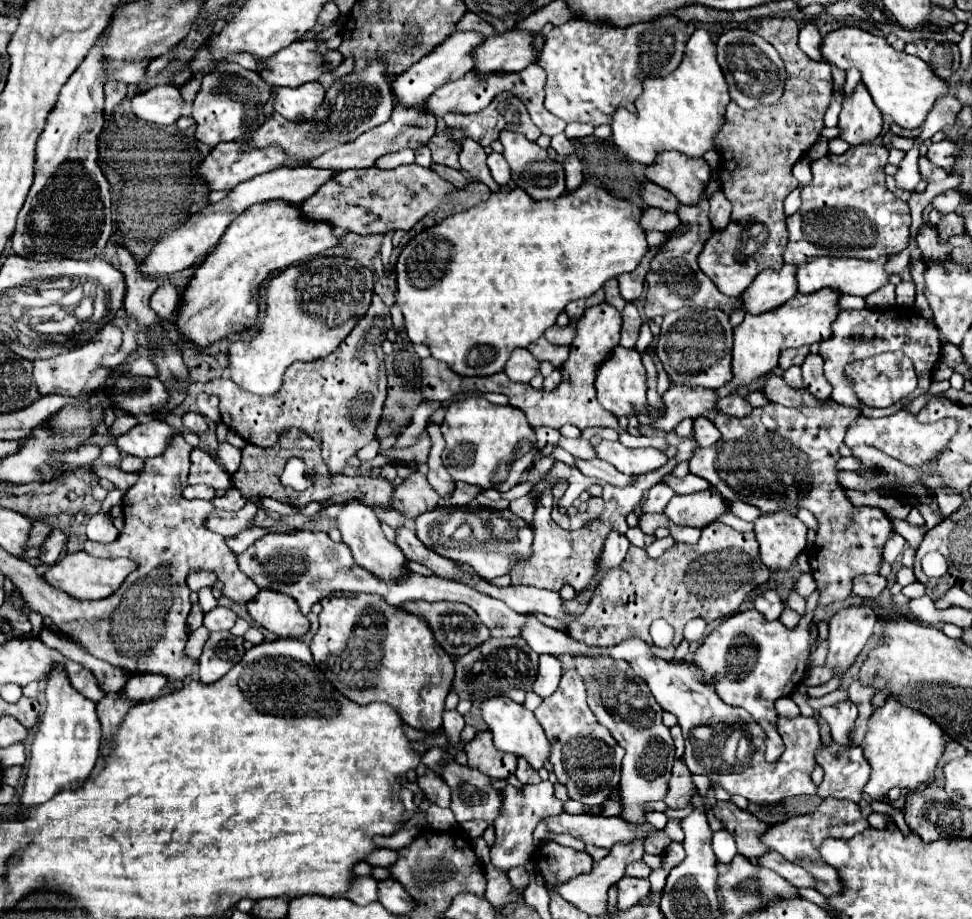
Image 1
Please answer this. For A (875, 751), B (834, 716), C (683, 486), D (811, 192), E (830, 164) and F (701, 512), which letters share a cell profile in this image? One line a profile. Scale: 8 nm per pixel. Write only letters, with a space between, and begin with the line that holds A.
A
B
C
D E
F

